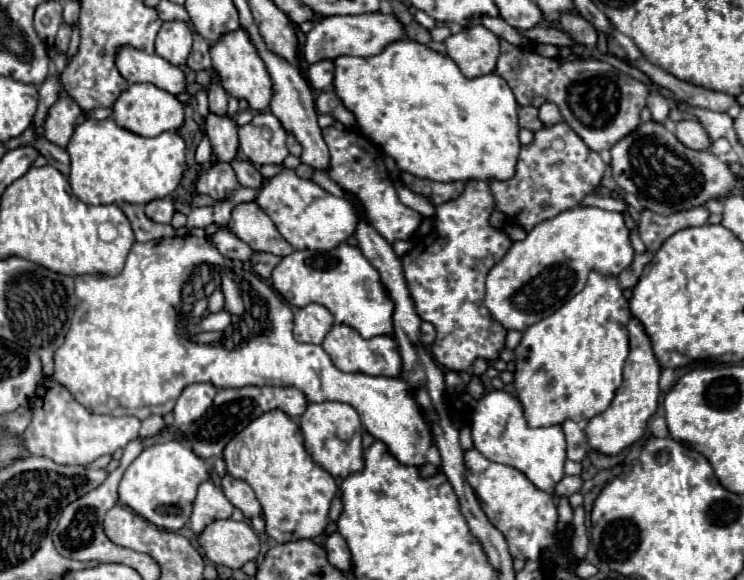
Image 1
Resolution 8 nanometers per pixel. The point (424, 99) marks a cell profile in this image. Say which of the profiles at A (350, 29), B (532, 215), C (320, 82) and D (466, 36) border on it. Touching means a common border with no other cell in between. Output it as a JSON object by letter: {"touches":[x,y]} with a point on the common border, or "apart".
{"A":{"touches":[369,55]},"B":{"touches":[515,169]},"C":{"touches":[333,74]},"D":{"touches":[463,73]}}

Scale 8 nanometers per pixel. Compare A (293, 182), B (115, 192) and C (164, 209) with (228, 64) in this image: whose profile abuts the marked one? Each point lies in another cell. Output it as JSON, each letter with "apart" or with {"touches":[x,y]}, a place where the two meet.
{"A":"apart","B":"apart","C":"apart"}

